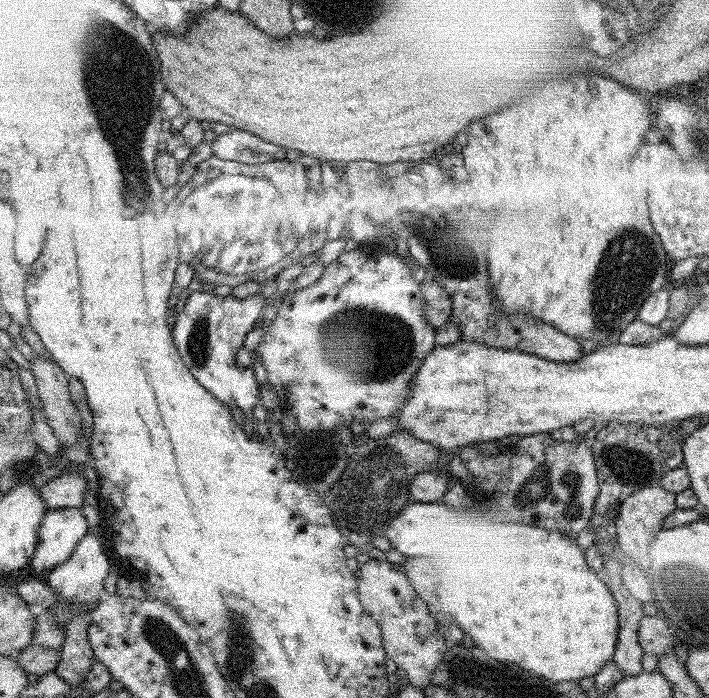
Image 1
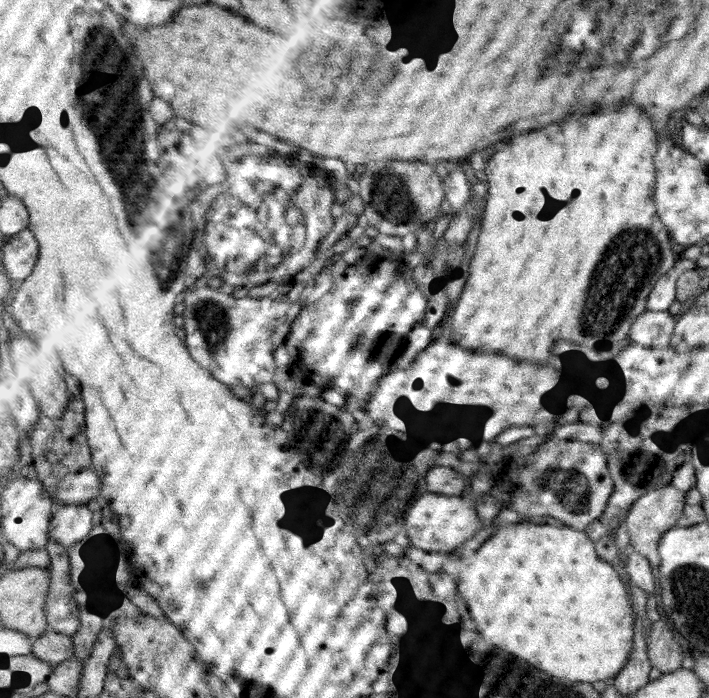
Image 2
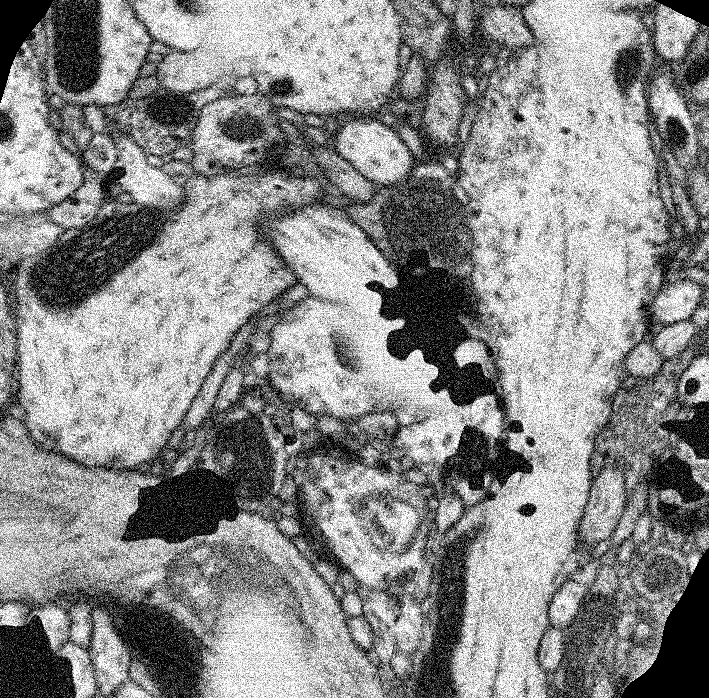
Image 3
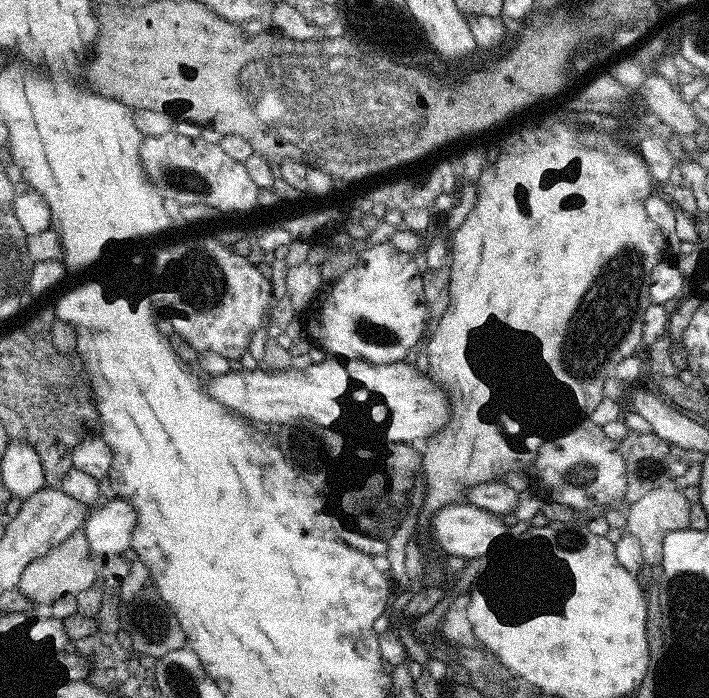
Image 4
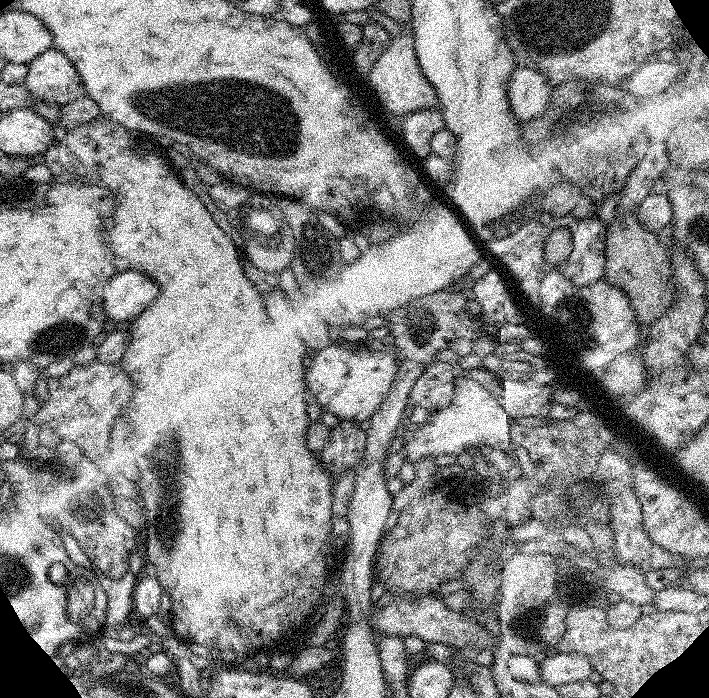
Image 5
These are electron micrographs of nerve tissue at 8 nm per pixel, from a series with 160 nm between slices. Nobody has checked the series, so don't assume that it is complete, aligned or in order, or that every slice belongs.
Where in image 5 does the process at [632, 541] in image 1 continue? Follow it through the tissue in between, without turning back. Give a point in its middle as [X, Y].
[0, 407]

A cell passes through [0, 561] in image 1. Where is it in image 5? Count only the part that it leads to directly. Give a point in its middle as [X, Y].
[528, 95]

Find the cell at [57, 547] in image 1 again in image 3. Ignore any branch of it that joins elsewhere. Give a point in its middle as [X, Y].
[671, 339]

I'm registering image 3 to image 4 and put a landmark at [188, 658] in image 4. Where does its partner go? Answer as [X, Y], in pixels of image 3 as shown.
[662, 168]

